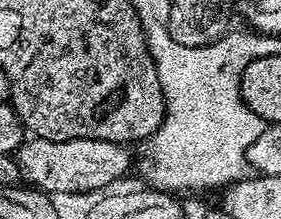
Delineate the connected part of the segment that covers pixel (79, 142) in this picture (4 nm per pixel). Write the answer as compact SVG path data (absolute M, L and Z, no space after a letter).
M40 136L34 138L24 139L20 144L17 153L19 161L19 170L22 179L28 185L34 186L38 191L48 194L56 194L55 192L95 192L100 190L107 190L114 180L119 180L127 171L132 171L133 156L131 160L130 147L122 144L114 144L113 142L105 142L97 138L77 138L76 140L66 140L65 142L53 142L49 138L41 138Z

